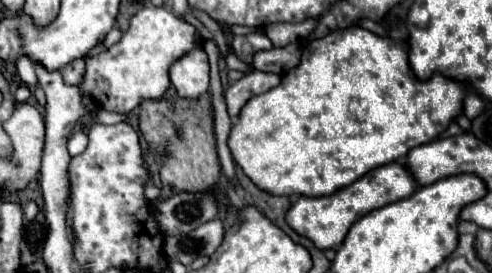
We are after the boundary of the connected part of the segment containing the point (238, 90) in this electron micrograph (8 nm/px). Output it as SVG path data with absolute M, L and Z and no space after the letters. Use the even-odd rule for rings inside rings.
M251 71L249 75L241 77L237 83L229 85L225 91L225 101L227 101L227 111L229 115L239 115L241 107L253 97L261 95L273 87L279 85L279 75L273 73L263 73L263 71Z

